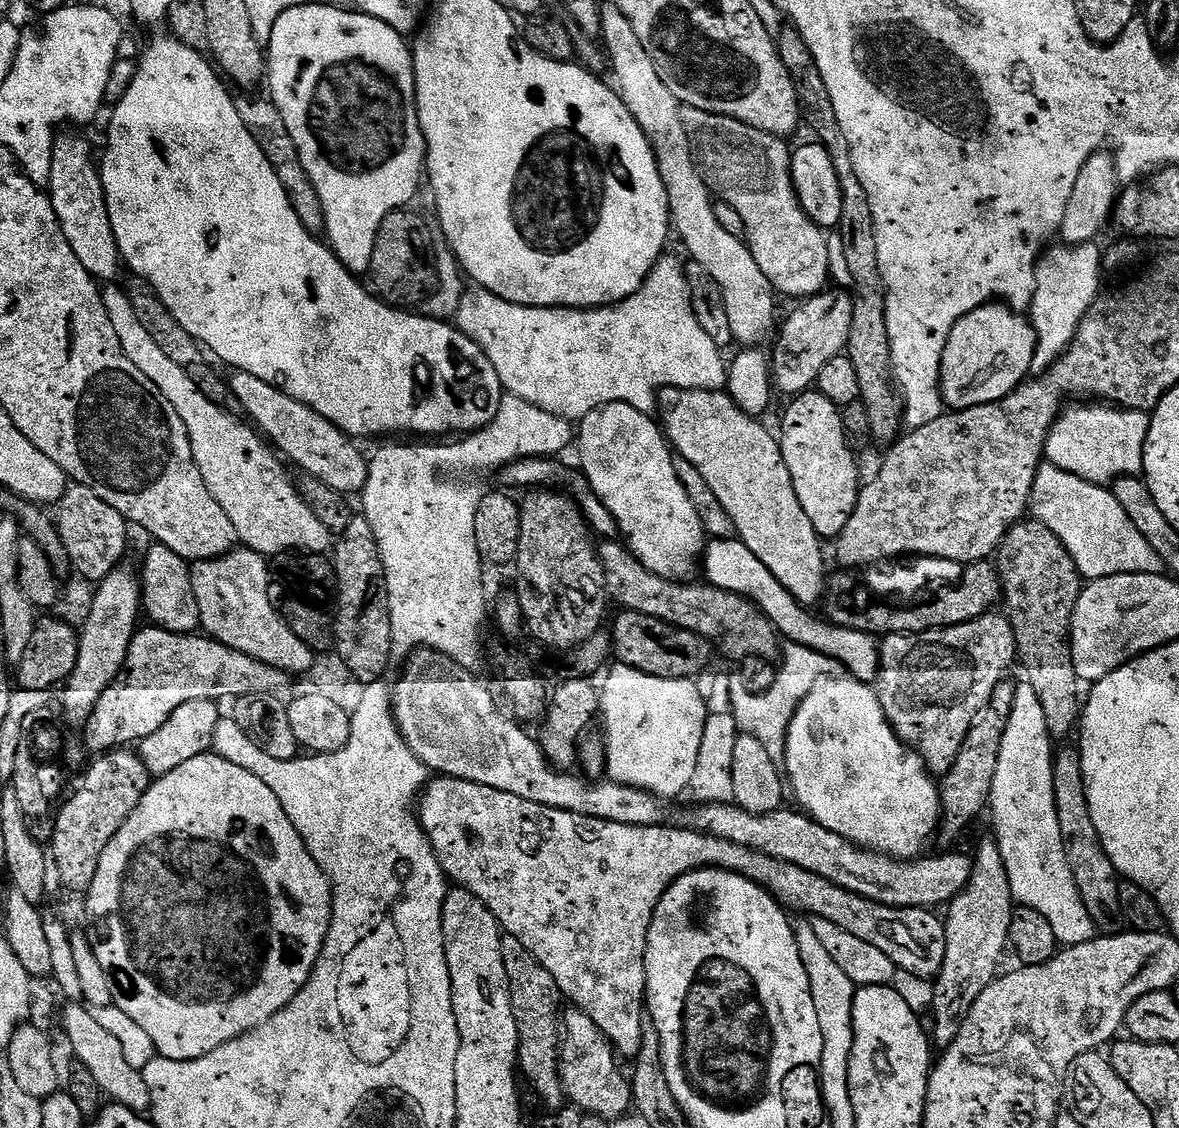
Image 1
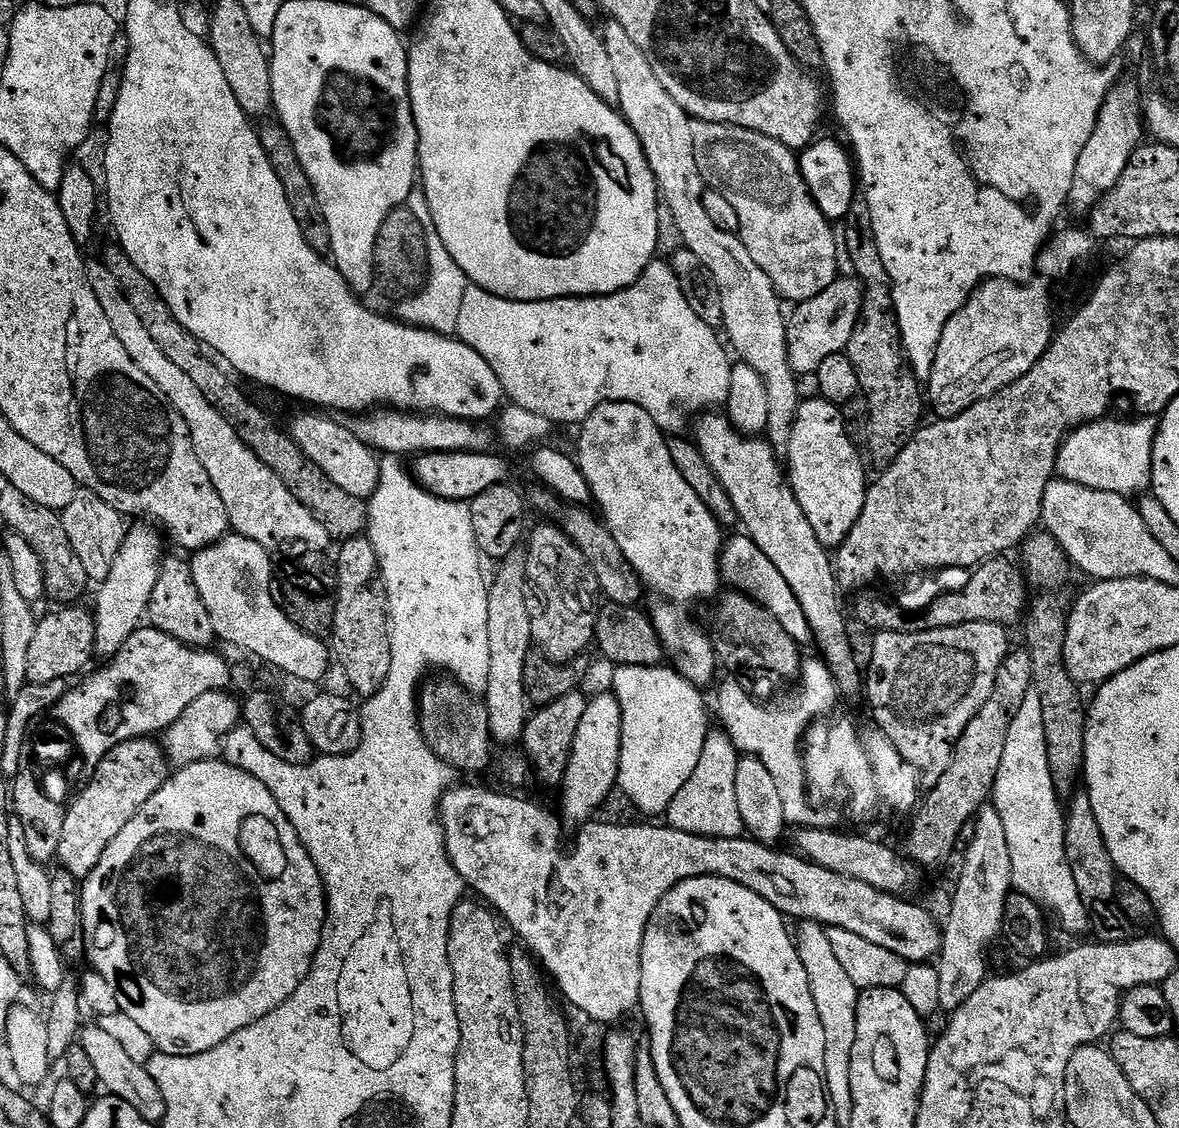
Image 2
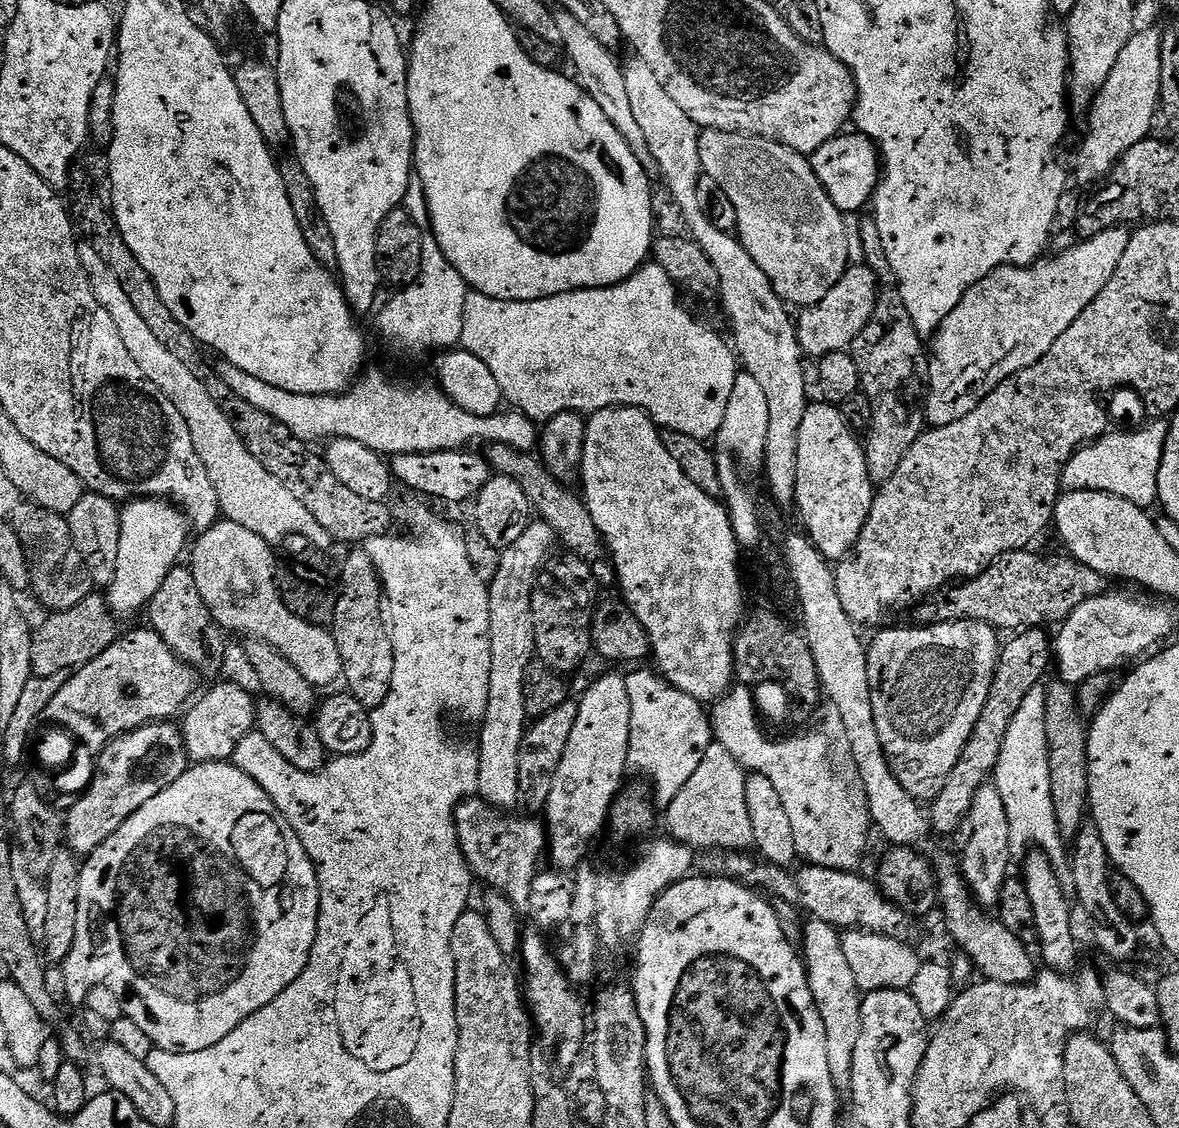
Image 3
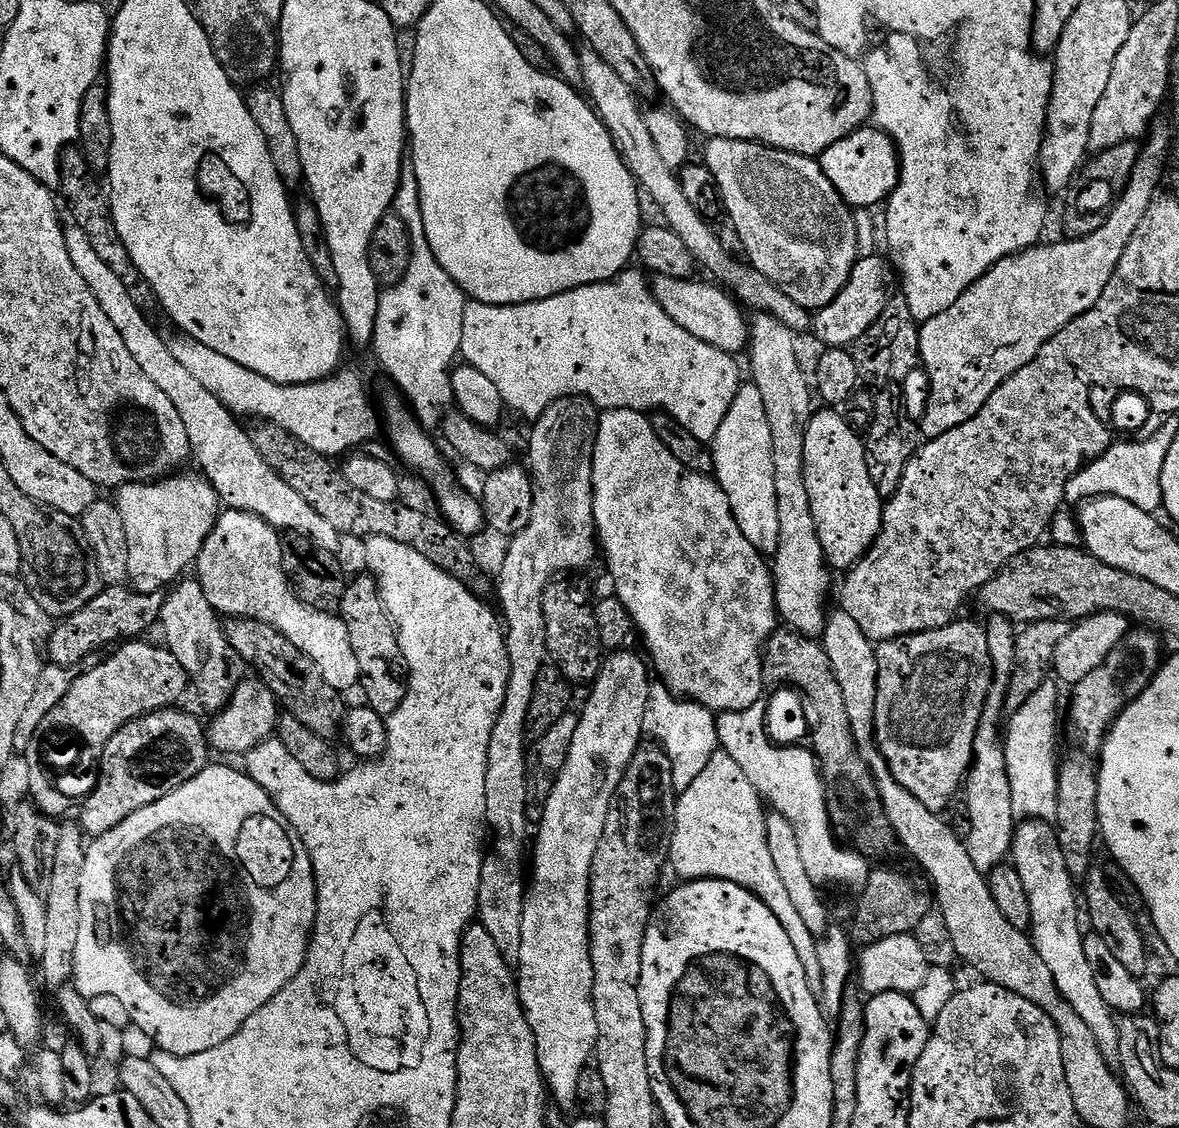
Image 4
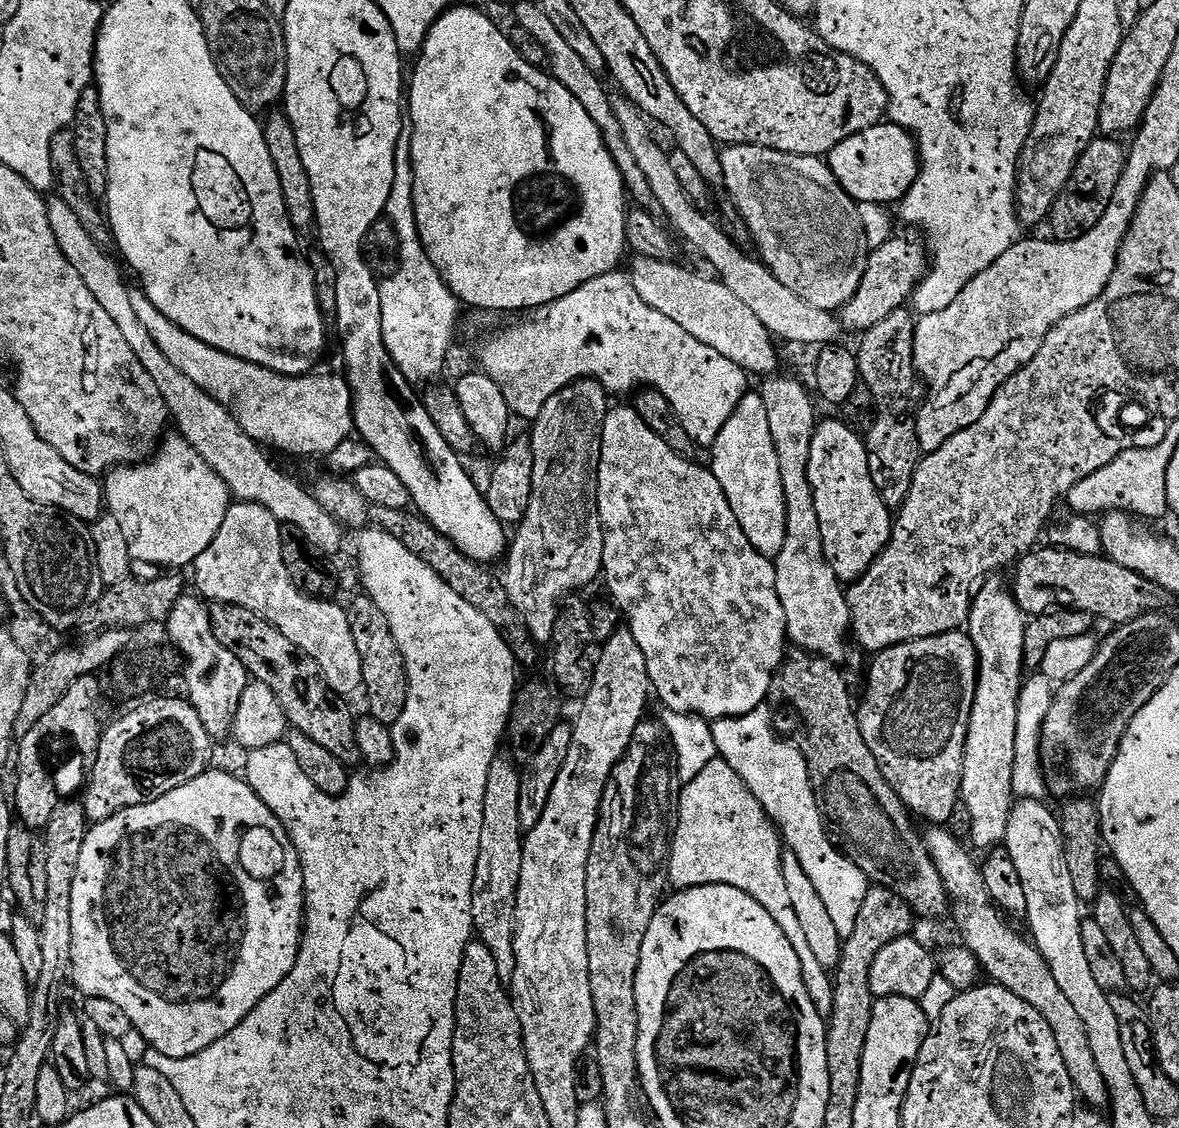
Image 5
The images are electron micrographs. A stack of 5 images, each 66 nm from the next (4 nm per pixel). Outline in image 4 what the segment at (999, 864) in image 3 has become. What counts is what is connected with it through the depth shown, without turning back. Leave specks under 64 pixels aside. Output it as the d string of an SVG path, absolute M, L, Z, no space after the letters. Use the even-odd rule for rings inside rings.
M996 690L989 691L984 715L973 742L973 758L966 777L968 801L966 807L970 814L973 830L967 842L970 862L985 874L990 874L999 864L1009 859L1012 850L1012 837L1016 835L1018 821L1014 806L1010 802L1010 780L1006 774L1006 754L1001 733L996 733L996 715L1002 708L1002 696Z

